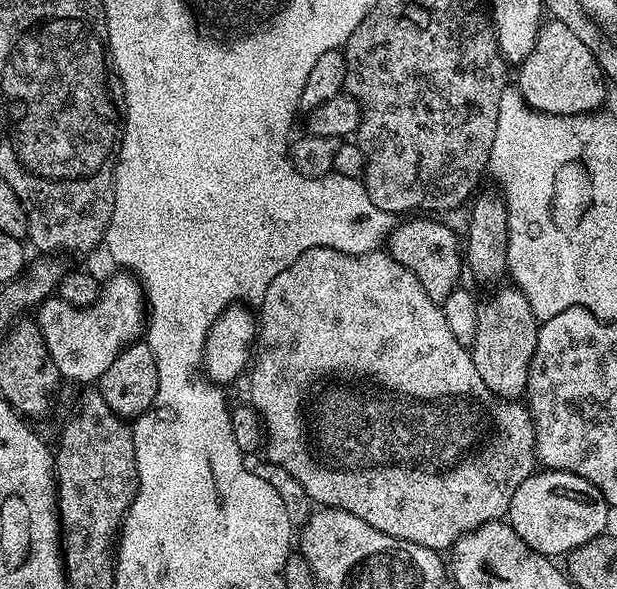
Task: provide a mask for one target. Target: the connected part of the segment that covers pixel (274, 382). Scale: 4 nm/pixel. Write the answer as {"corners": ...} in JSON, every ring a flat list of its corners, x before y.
{"corners":[[314,248,298,256,290,268,278,272,278,276,270,280,258,305,260,314,258,310,254,365,250,370,250,402,264,423,269,460,281,466,316,501,317,507,345,510,358,516,358,520,366,520,366,524,378,528,378,532,422,544,437,552,447,551,462,535,487,522,499,522,507,515,510,500,514,500,514,492,518,492,518,484,530,477,537,465,532,416,523,401,497,398,486,384,482,384,482,376,478,376,478,368,474,368,469,349,454,340,443,309,426,296,414,272,402,268,398,260,380,248,368,254,343,254,330,248]]}

